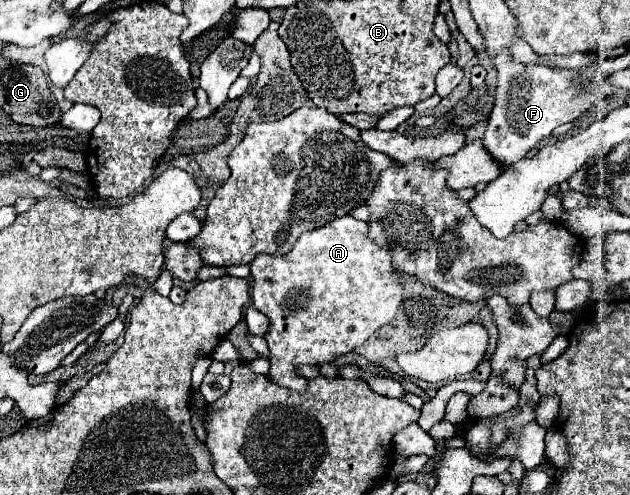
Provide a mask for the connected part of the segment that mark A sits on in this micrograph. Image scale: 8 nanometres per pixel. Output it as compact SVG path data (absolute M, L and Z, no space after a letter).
M352 215L338 217L320 229L304 233L286 255L258 255L258 259L250 263L250 271L252 303L270 319L268 331L264 335L270 349L270 371L266 377L280 387L298 393L306 393L308 389L308 379L298 375L302 365L322 365L330 363L334 357L352 353L356 347L364 345L374 331L394 321L396 311L404 299L404 289L400 283L402 273L394 269L390 249L374 243L368 237L368 223L358 221Z

